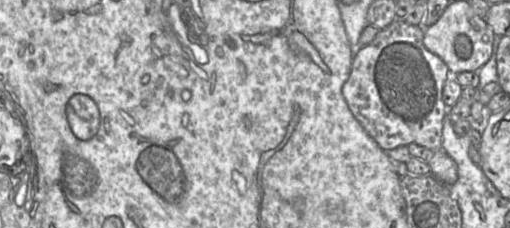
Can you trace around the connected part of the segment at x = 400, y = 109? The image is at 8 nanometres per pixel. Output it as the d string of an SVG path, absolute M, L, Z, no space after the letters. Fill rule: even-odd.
M396 18L381 29L369 44L353 47L354 56L342 88L343 97L354 118L384 151L411 143L432 151L442 149L443 123L449 110L442 93L445 83L453 75L446 63L424 46L424 29L423 26L411 25L402 18Z

